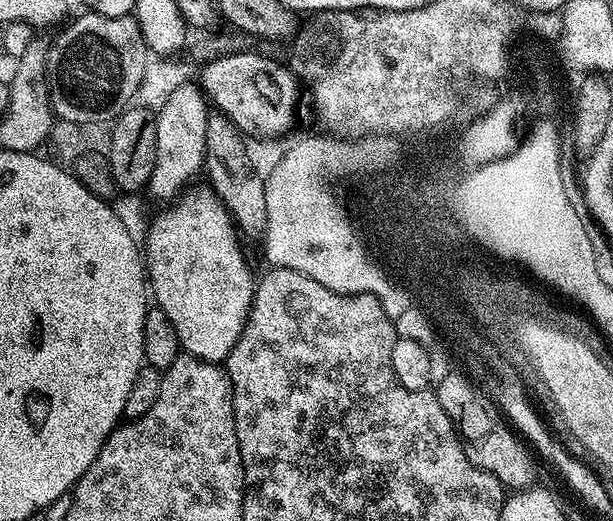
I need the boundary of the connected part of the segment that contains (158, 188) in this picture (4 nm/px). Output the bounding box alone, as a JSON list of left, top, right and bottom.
[147,80,210,198]

